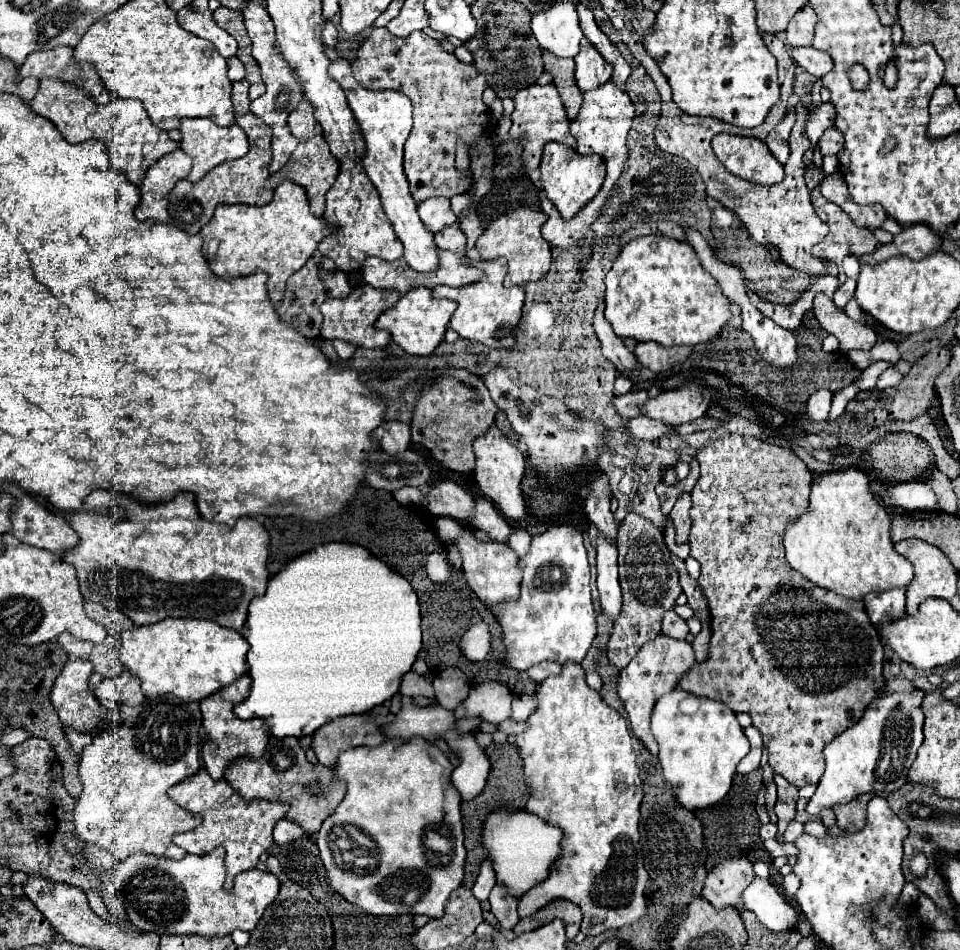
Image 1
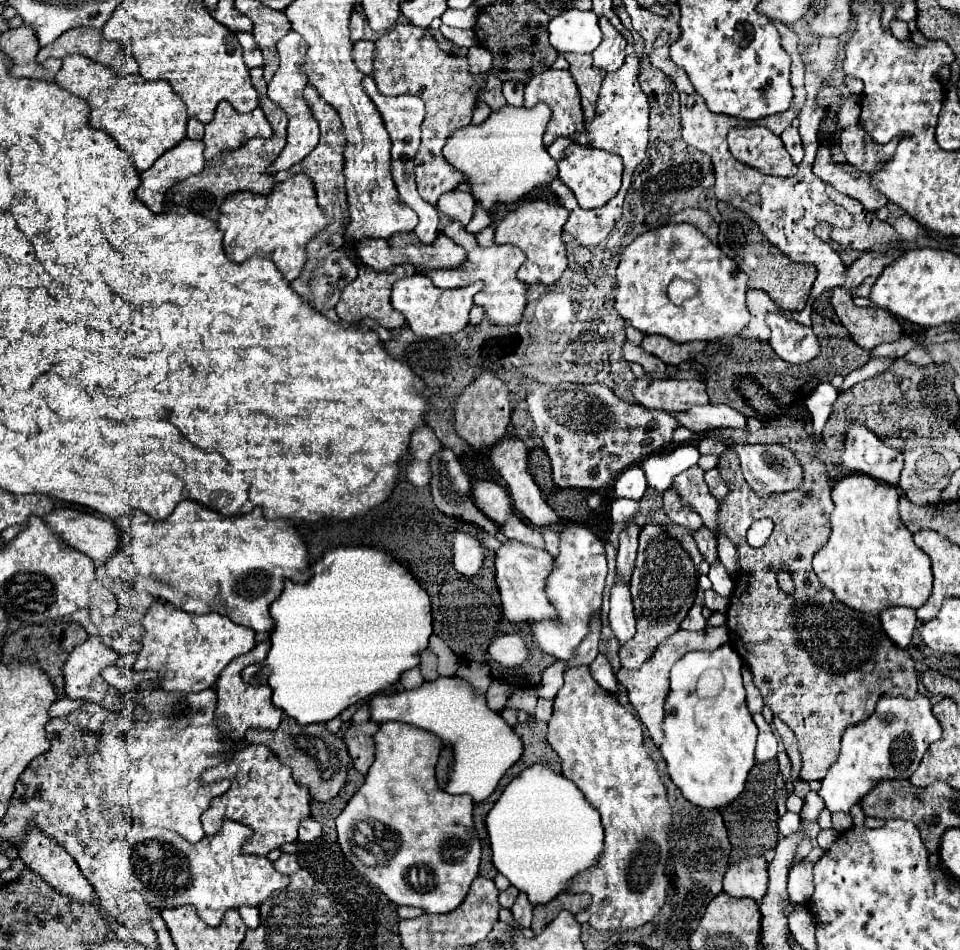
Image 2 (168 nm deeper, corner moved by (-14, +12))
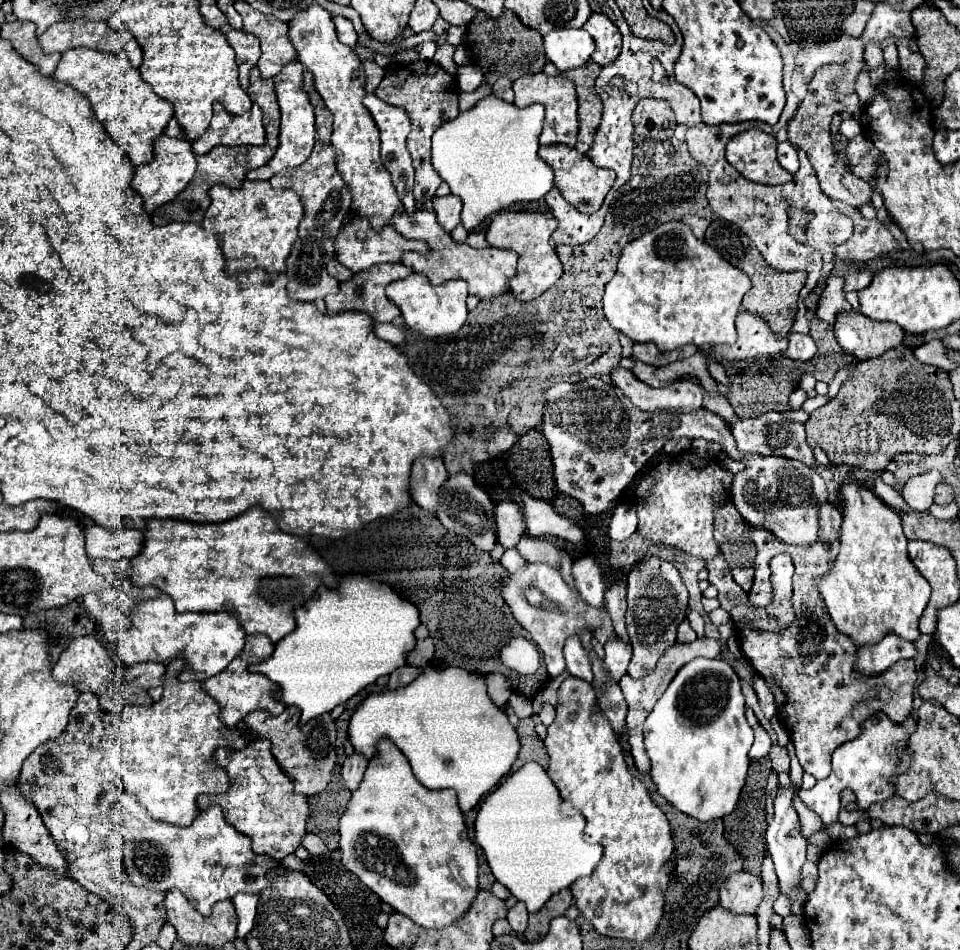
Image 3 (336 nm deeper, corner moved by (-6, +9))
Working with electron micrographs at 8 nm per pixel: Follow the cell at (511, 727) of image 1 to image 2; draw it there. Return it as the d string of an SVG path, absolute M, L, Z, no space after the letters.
M538 699L538 705L536 705L536 711L534 711L534 719L536 721L548 721L550 719L550 715L552 715L552 701L548 701L548 699Z

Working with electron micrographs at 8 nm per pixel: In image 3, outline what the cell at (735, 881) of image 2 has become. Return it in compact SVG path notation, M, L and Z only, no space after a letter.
M734 872L720 888L720 906L732 914L756 914L762 902L762 880L750 872Z

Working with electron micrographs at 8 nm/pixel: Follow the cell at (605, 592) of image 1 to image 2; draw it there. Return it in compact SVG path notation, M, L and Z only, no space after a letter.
M616 573L616 581L610 593L608 617L610 617L610 627L614 635L618 637L620 645L634 637L636 617L634 617L634 605L632 605L632 595L630 595L630 583L620 573Z

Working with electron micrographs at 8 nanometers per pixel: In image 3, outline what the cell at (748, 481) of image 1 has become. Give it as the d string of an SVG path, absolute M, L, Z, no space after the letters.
M824 504L824 508L820 510L820 540L812 548L788 546L770 536L770 532L750 528L750 536L758 548L754 564L754 586L748 592L750 602L754 606L768 606L772 602L770 560L776 554L786 552L792 556L792 562L796 566L792 580L792 608L796 620L788 626L788 630L782 632L756 632L750 628L738 630L746 658L750 660L752 668L766 680L770 692L774 694L778 714L794 740L796 756L804 772L812 774L814 778L826 778L830 774L832 752L840 744L856 738L862 732L864 720L874 712L884 712L894 724L904 722L912 710L914 688L918 684L918 668L914 660L908 660L908 664L894 664L888 672L872 676L872 680L856 676L852 668L852 660L858 650L846 636L840 636L816 588L816 580L832 568L838 556L840 526L840 510L832 504Z

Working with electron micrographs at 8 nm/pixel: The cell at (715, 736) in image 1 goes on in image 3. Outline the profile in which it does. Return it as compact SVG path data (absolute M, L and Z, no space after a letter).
M696 658L680 668L644 722L644 748L652 764L650 776L658 794L664 796L676 810L702 822L712 822L732 814L746 782L752 728L744 716L744 694L740 686L742 682L738 674L722 658Z

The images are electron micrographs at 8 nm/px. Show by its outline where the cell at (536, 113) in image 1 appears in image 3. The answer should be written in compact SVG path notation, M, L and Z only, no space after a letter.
M544 72L540 74L526 74L522 78L518 78L514 84L514 94L516 106L528 106L534 102L540 102L546 106L546 118L544 118L544 130L540 134L540 144L548 146L548 144L566 144L566 146L574 146L576 144L576 134L578 134L578 100L576 100L576 88L574 84L564 78L562 74L558 76L548 76Z

